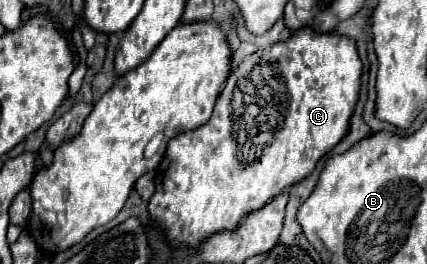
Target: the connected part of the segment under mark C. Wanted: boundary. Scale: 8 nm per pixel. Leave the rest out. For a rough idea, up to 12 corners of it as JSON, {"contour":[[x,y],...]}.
{"contour":[[294,31],[168,143],[152,221],[198,247],[344,139],[362,61]]}

